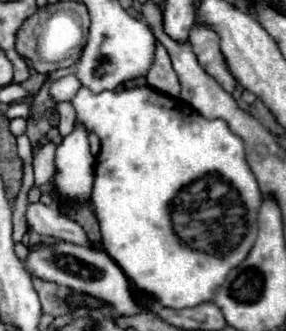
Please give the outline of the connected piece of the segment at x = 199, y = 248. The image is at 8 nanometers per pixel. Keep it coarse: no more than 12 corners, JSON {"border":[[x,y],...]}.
{"border":[[82,87],[106,253],[162,307],[252,249],[244,141],[184,101]]}

